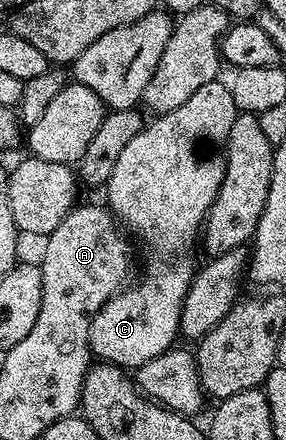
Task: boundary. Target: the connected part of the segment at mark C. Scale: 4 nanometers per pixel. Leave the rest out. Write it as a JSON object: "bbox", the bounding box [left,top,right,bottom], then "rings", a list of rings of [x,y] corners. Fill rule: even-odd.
{"bbox":[88,81,237,369],"rings":[[[221,81],[208,83],[195,89],[179,109],[156,116],[138,135],[131,137],[119,161],[115,161],[115,169],[111,169],[111,177],[103,188],[103,194],[109,198],[107,206],[114,219],[134,240],[141,239],[149,260],[145,263],[145,276],[137,284],[134,282],[112,295],[91,321],[88,350],[94,351],[98,360],[113,363],[116,367],[136,369],[170,350],[176,344],[173,342],[179,339],[183,301],[195,274],[195,263],[189,258],[193,255],[193,246],[196,243],[198,246],[198,236],[202,234],[205,219],[223,185],[225,144],[229,142],[231,121],[235,121],[237,114],[228,86]]]}

